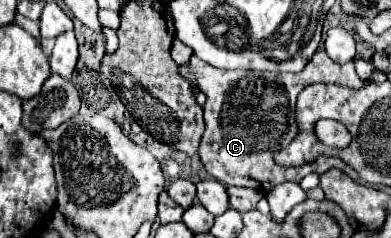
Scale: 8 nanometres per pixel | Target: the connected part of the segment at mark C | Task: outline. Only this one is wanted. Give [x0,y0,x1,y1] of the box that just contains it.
[179,50,365,190]

